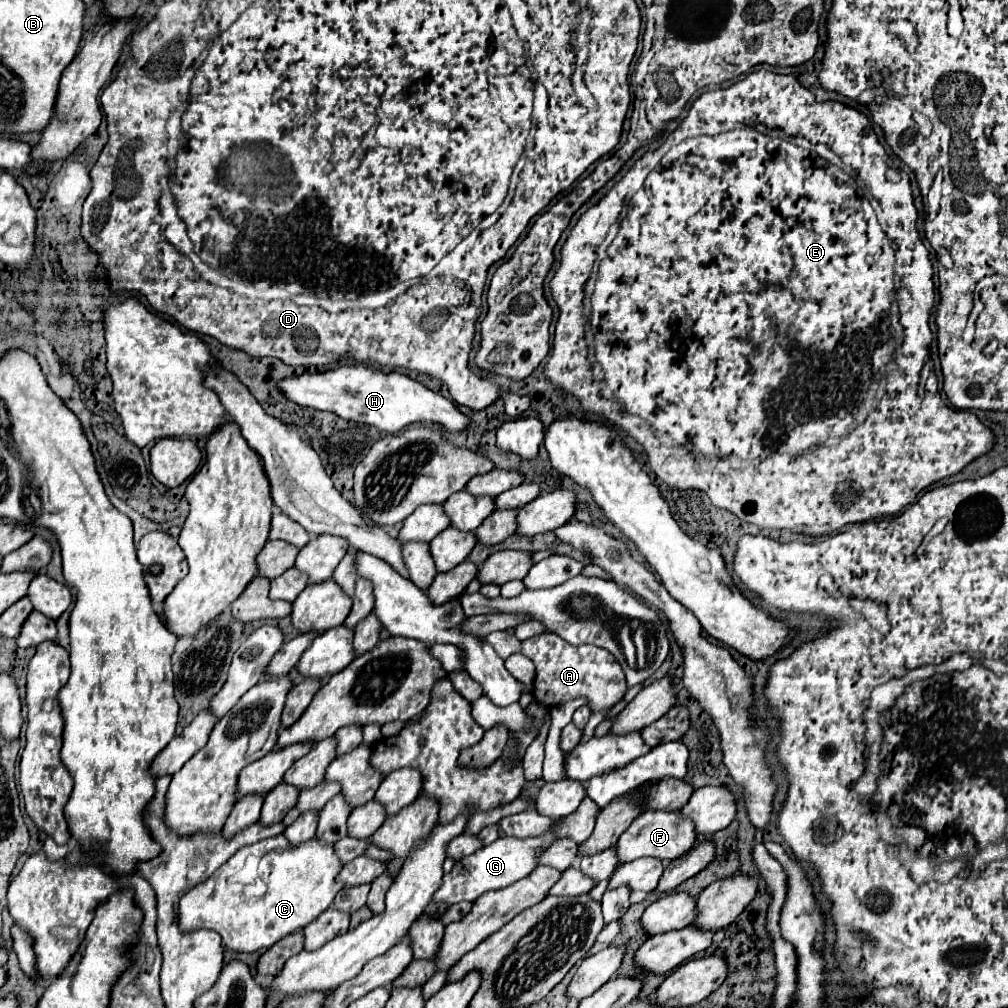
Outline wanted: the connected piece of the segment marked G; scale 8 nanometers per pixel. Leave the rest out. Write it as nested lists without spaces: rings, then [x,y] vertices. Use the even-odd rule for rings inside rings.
[[[554,828],[548,830],[546,836],[540,838],[526,838],[526,840],[518,840],[518,838],[498,838],[496,842],[492,842],[490,846],[484,846],[480,850],[476,850],[470,856],[460,858],[454,868],[444,874],[444,882],[442,886],[434,892],[432,902],[434,904],[456,904],[456,902],[476,902],[482,894],[490,892],[490,890],[500,890],[506,888],[510,884],[514,884],[516,880],[528,876],[532,872],[532,868],[536,868],[536,854],[548,846],[554,840]]]

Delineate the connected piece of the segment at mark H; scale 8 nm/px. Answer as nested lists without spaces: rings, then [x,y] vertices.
[[[364,364],[342,366],[322,374],[302,374],[302,376],[286,378],[284,382],[280,382],[280,390],[288,400],[300,406],[328,410],[344,420],[376,426],[384,434],[396,434],[406,426],[420,422],[440,424],[448,434],[464,432],[470,426],[470,418],[462,414],[450,398],[444,398],[442,394],[426,388],[424,384],[404,374],[398,372],[384,374]]]

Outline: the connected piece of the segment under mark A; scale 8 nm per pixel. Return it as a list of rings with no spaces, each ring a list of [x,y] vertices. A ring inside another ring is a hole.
[[[542,632],[522,642],[522,654],[536,664],[532,694],[534,694],[534,702],[538,702],[544,708],[552,710],[570,700],[586,698],[588,708],[592,712],[602,712],[618,704],[628,690],[622,666],[604,648],[590,646],[590,644],[572,646],[552,632]]]

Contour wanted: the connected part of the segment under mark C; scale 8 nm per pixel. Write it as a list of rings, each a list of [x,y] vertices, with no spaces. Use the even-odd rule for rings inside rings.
[[[278,834],[266,840],[260,840],[256,844],[248,844],[242,846],[226,864],[222,864],[206,882],[194,886],[182,900],[180,900],[180,930],[182,932],[194,932],[200,928],[210,928],[216,930],[222,938],[224,938],[224,946],[234,950],[234,952],[256,952],[260,948],[270,948],[274,942],[278,942],[280,938],[284,938],[286,934],[294,932],[296,928],[304,928],[308,922],[316,920],[334,900],[334,896],[338,894],[338,890],[342,888],[340,882],[336,882],[336,874],[340,872],[342,864],[334,854],[334,848],[312,838],[296,848],[288,848],[288,840]],[[256,854],[260,856],[260,874],[264,874],[264,882],[268,884],[268,892],[260,898],[252,898],[252,900],[242,900],[238,894],[238,884],[228,886],[226,880],[230,874],[236,874],[236,870],[240,870],[244,866],[246,856]]]

